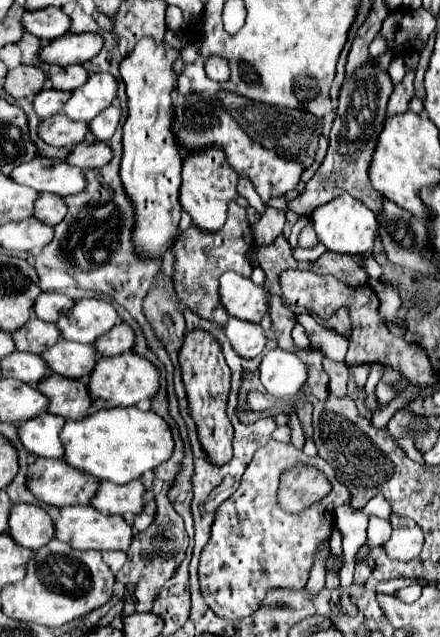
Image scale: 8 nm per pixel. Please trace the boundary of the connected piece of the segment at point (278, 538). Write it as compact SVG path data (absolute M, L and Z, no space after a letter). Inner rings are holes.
M270 439L246 467L240 487L216 509L212 535L200 557L200 591L210 609L222 619L252 615L270 589L302 589L310 577L314 555L322 541L332 537L334 509L350 503L348 489L336 481L336 471L322 457L308 457L292 443ZM296 463L308 463L326 473L332 491L298 515L282 511L276 503L280 473Z

